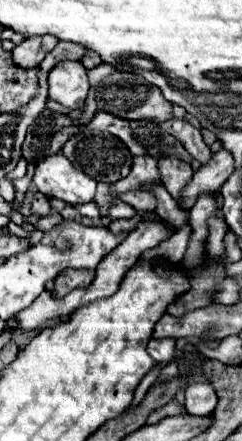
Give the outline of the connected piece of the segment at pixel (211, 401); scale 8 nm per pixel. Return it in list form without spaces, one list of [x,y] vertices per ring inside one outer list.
[[[208,382],[192,384],[186,390],[186,412],[192,416],[210,416],[216,408],[216,400],[216,392]]]

